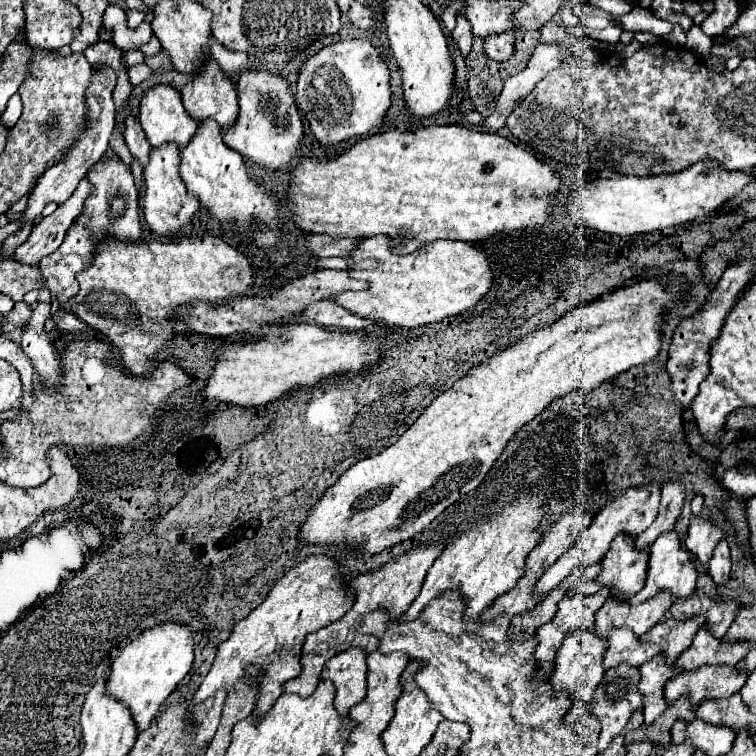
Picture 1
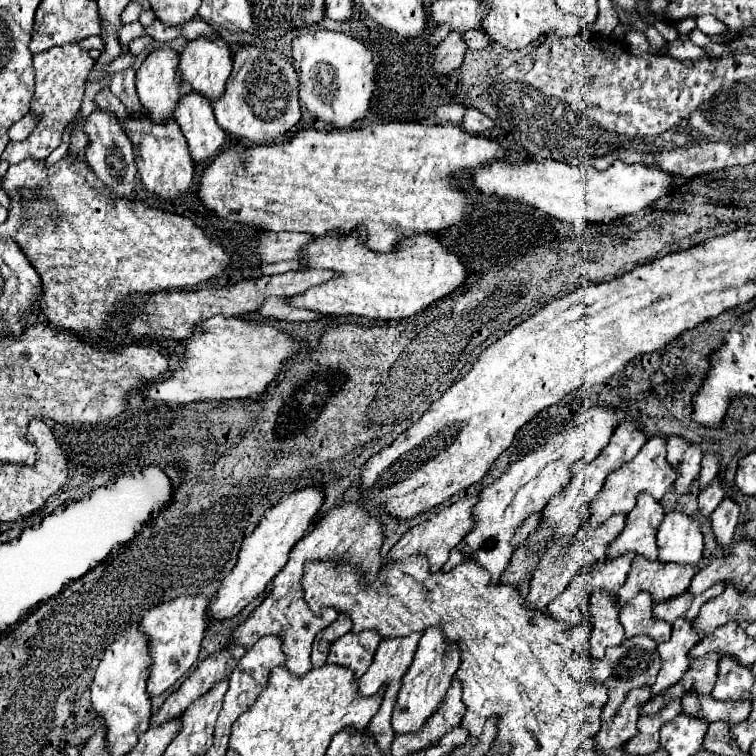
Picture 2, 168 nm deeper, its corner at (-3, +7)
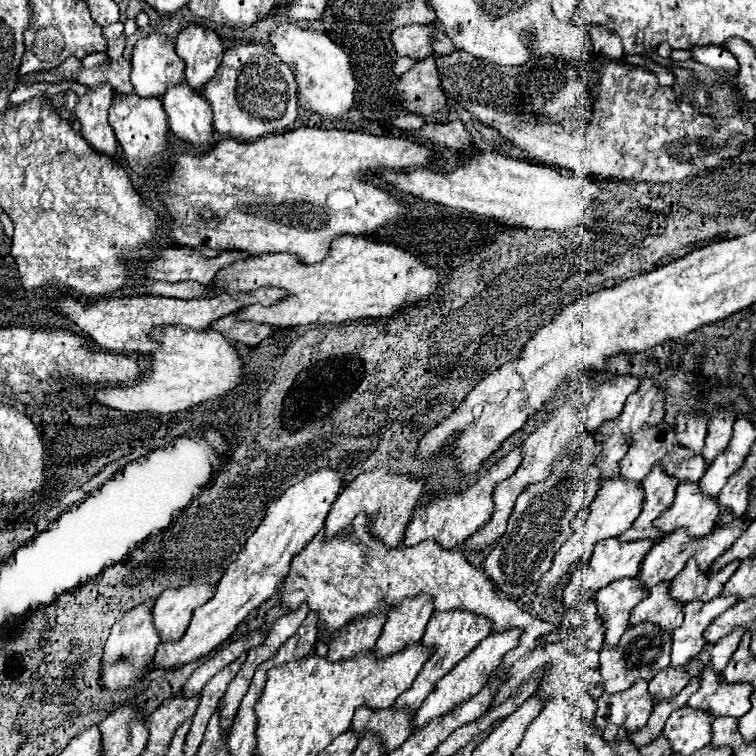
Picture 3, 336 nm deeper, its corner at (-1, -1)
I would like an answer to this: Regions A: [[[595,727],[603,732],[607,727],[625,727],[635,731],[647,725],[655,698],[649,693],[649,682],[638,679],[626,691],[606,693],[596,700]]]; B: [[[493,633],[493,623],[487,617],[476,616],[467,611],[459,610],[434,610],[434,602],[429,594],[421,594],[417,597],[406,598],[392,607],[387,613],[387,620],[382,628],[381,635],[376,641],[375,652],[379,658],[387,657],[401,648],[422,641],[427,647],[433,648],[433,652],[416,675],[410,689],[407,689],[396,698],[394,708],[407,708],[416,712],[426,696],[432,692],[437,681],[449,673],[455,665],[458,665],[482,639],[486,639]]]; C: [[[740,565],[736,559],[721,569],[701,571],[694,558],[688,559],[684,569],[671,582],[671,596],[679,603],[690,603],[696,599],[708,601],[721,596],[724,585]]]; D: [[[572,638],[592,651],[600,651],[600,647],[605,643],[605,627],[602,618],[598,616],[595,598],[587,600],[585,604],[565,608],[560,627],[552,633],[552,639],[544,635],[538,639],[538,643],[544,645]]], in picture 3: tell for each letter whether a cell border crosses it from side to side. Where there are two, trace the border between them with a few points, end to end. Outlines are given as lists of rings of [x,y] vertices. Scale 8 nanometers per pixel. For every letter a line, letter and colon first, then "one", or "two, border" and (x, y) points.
A: one
B: two, border (435, 610), (427, 621), (421, 640)
C: one
D: one

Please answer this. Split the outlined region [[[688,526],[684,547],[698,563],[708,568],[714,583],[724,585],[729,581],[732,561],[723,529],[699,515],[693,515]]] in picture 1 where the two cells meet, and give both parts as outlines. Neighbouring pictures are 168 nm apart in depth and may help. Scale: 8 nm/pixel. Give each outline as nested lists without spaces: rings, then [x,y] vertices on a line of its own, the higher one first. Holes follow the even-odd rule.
[[[693,515],[688,526],[684,547],[698,563],[707,568],[715,546],[718,546],[720,539],[724,537],[723,529],[699,515]]]
[[[722,537],[719,545],[715,546],[707,567],[714,583],[724,585],[724,583],[729,581],[730,570],[732,568],[731,563],[730,546],[726,541],[726,537]]]

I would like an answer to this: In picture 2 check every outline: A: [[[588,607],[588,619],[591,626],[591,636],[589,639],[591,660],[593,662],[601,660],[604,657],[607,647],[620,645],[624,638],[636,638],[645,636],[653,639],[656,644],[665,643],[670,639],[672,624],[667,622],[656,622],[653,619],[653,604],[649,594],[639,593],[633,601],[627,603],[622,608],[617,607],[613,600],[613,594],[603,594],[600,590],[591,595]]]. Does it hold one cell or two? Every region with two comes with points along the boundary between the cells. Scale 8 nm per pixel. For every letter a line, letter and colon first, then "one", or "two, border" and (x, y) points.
A: two, border (619, 608), (618, 619), (625, 637)

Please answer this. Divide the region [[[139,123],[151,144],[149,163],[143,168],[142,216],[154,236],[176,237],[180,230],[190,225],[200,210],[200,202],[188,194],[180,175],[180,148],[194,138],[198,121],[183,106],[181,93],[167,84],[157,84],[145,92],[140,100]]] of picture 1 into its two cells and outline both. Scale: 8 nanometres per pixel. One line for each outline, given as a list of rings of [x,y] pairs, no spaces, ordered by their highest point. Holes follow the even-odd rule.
[[[157,84],[145,90],[140,101],[138,119],[151,147],[173,142],[177,147],[183,148],[194,138],[198,121],[185,110],[180,91],[167,84]]]
[[[173,142],[166,143],[162,146],[152,147],[149,154],[149,163],[143,168],[143,180],[145,184],[142,188],[142,216],[148,224],[148,228],[154,233],[154,236],[176,237],[179,236],[180,230],[190,225],[191,220],[200,210],[200,202],[194,195],[188,194],[186,186],[180,175],[180,148]]]

